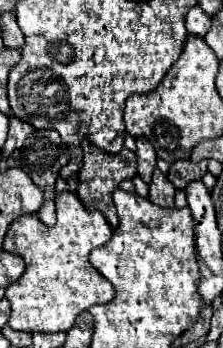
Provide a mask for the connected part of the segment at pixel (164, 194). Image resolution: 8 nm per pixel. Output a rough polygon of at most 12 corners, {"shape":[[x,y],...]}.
{"shape":[[156,168],[150,198],[156,206],[172,208],[176,188]]}

